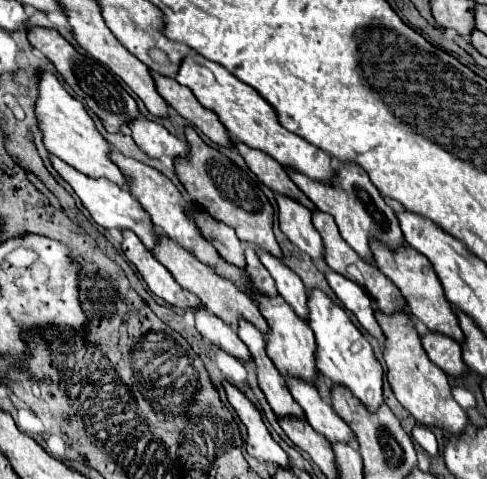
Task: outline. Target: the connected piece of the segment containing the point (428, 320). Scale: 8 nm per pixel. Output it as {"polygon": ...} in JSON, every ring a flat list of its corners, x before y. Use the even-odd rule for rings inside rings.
{"polygon":[[372,241,372,253,376,257,376,267,400,289,400,293,408,301,408,307,410,307,412,315,416,319,420,319,430,331,448,335,448,337,452,337,454,341,458,341,462,345,464,343,464,333,460,329,456,311,454,311,452,303,444,297,444,287,440,285,440,279,436,277,428,257,424,257,422,253,418,253,410,245,392,251,384,245,380,245,378,241]]}

